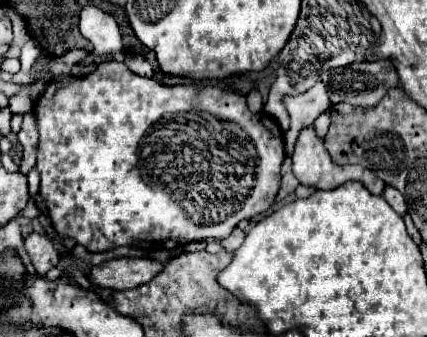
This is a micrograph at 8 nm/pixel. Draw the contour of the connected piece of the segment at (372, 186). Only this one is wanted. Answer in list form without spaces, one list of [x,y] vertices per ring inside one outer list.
[[[306,127],[300,131],[298,141],[296,141],[296,149],[292,153],[292,171],[296,175],[296,179],[302,185],[312,185],[316,189],[336,189],[338,185],[346,183],[346,181],[360,181],[364,183],[364,187],[374,193],[374,195],[382,195],[386,183],[382,183],[382,179],[378,179],[370,169],[362,167],[362,165],[336,165],[330,157],[330,153],[326,151],[322,139],[316,137],[314,127]]]

